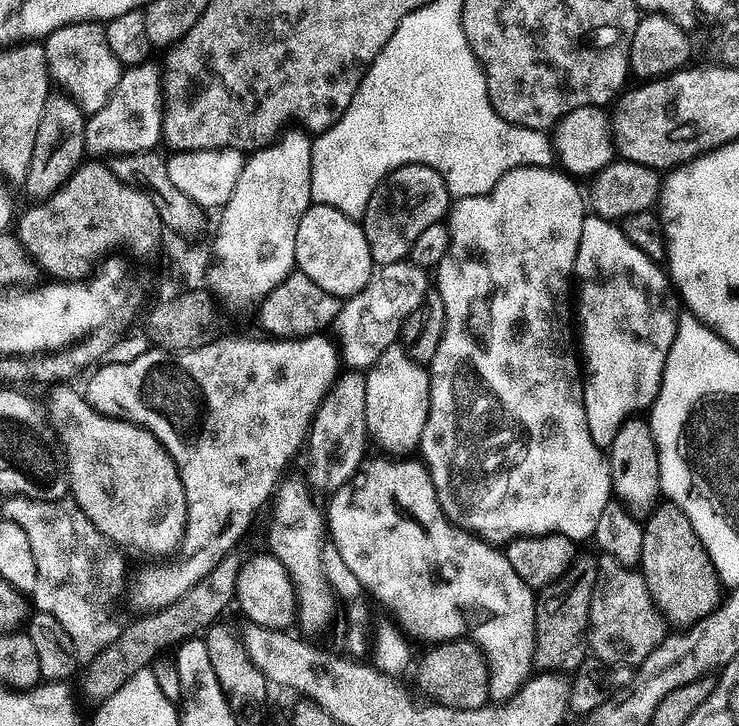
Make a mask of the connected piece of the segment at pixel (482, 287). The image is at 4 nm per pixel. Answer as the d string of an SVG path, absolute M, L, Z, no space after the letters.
M521 166L508 173L488 195L456 200L446 217L450 230L450 250L434 269L434 290L442 298L444 307L444 333L438 344L438 354L434 354L431 364L427 365L430 414L426 418L426 430L422 430L418 452L423 463L428 466L438 502L448 519L460 528L476 533L480 539L493 546L507 545L508 541L517 540L519 536L545 536L555 532L574 542L581 542L587 536L588 539L595 537L598 517L614 496L612 471L605 449L598 447L594 438L590 438L590 426L586 426L582 364L574 343L574 308L570 303L570 289L574 284L572 275L576 266L578 241L582 238L586 200L580 197L574 184L576 182L569 175L552 170L548 166Z

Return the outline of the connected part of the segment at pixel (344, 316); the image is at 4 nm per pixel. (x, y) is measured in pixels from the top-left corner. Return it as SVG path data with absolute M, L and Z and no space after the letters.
M399 260L393 264L379 265L373 271L370 282L366 282L358 294L347 297L341 303L340 313L336 315L334 334L343 363L352 370L376 367L378 358L382 358L388 347L401 339L404 323L414 314L414 310L422 306L428 291L429 273L416 264Z

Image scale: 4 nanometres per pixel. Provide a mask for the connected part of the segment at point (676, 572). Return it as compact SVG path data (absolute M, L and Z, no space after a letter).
M661 502L643 521L643 526L642 558L638 568L639 571L643 572L646 586L650 590L660 613L664 615L665 621L672 626L687 626L713 612L722 599L722 585L720 579L716 577L716 572L712 569L712 563L702 546L702 542L696 537L690 526L690 518L686 518L686 514L682 514L682 510L677 504Z

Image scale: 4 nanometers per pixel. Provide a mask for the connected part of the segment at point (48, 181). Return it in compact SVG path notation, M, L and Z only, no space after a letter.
M60 90L49 91L42 118L38 121L38 135L34 138L34 155L30 157L30 170L22 185L32 198L52 196L70 178L70 174L86 156L86 114Z

